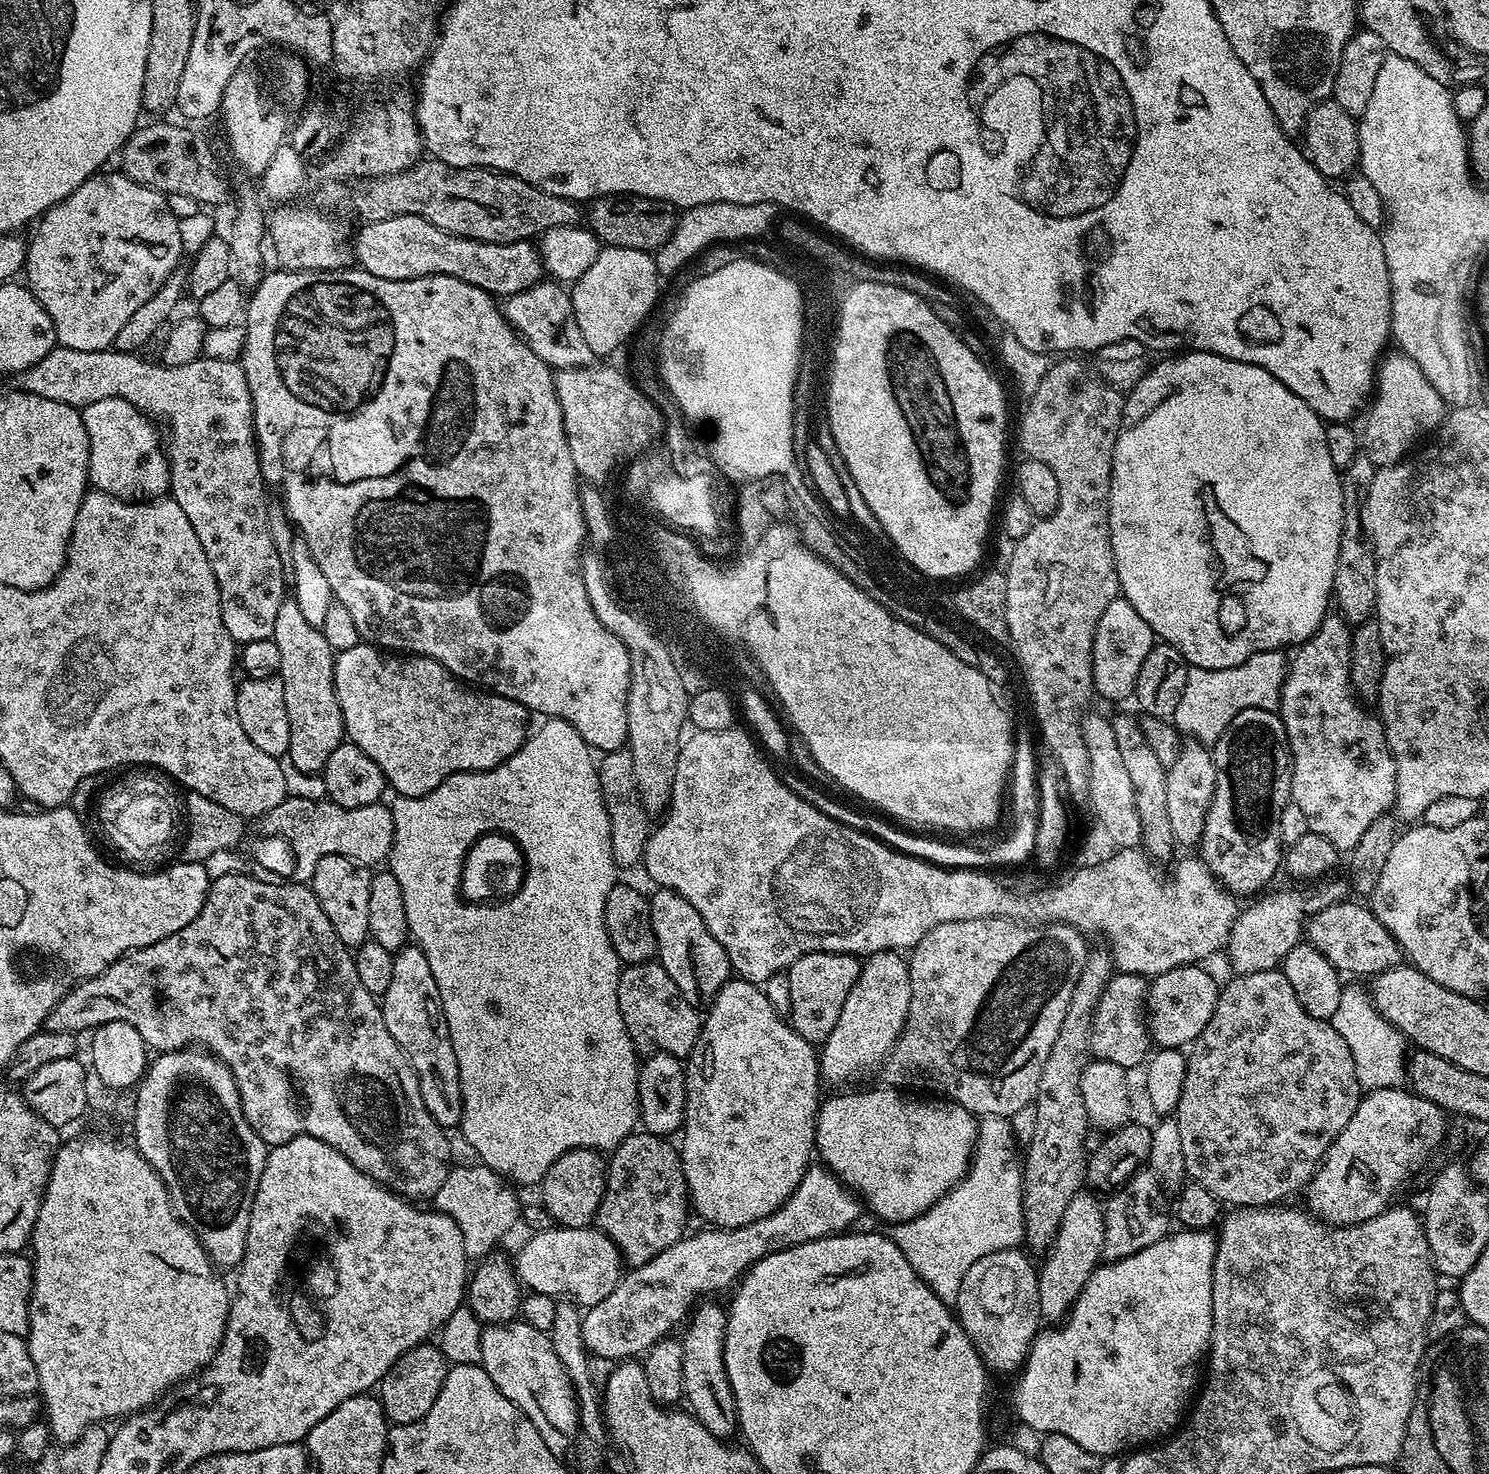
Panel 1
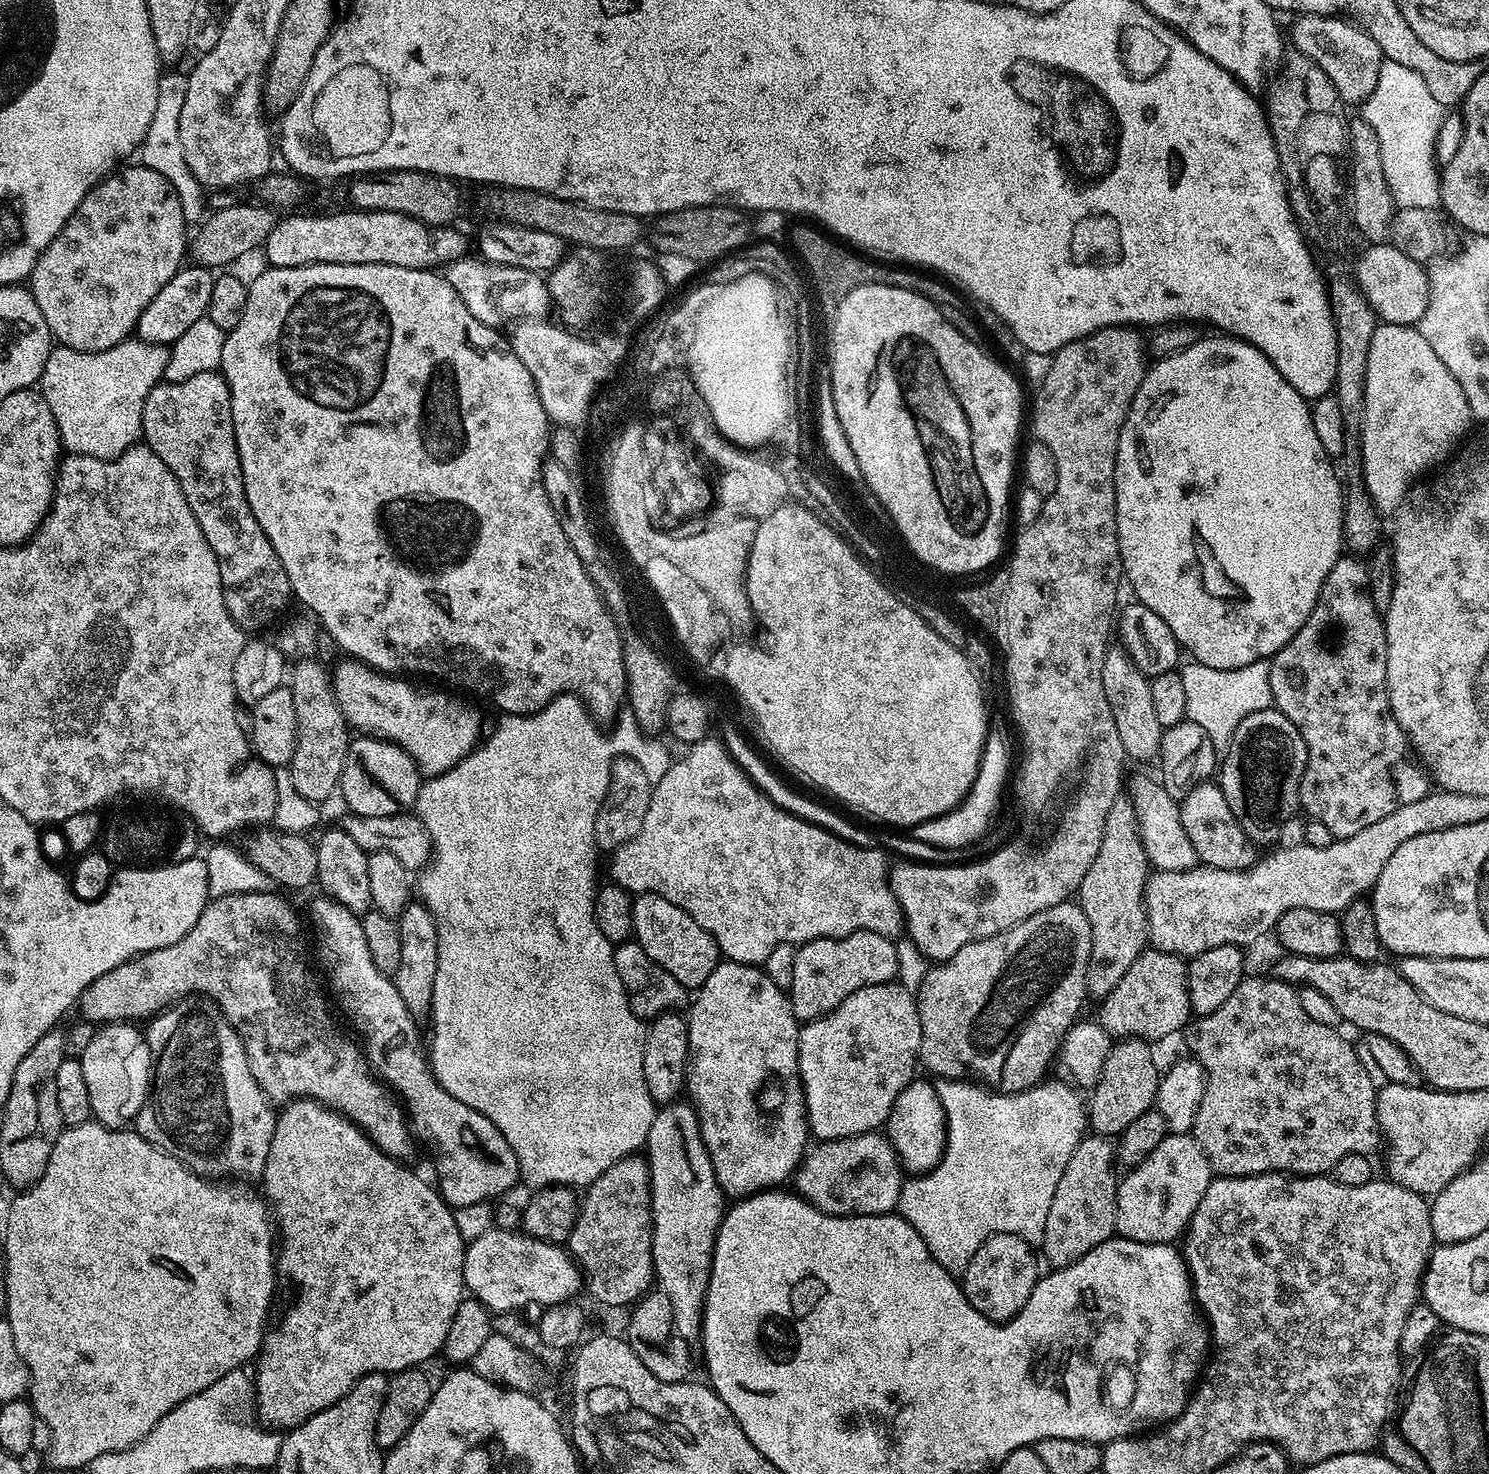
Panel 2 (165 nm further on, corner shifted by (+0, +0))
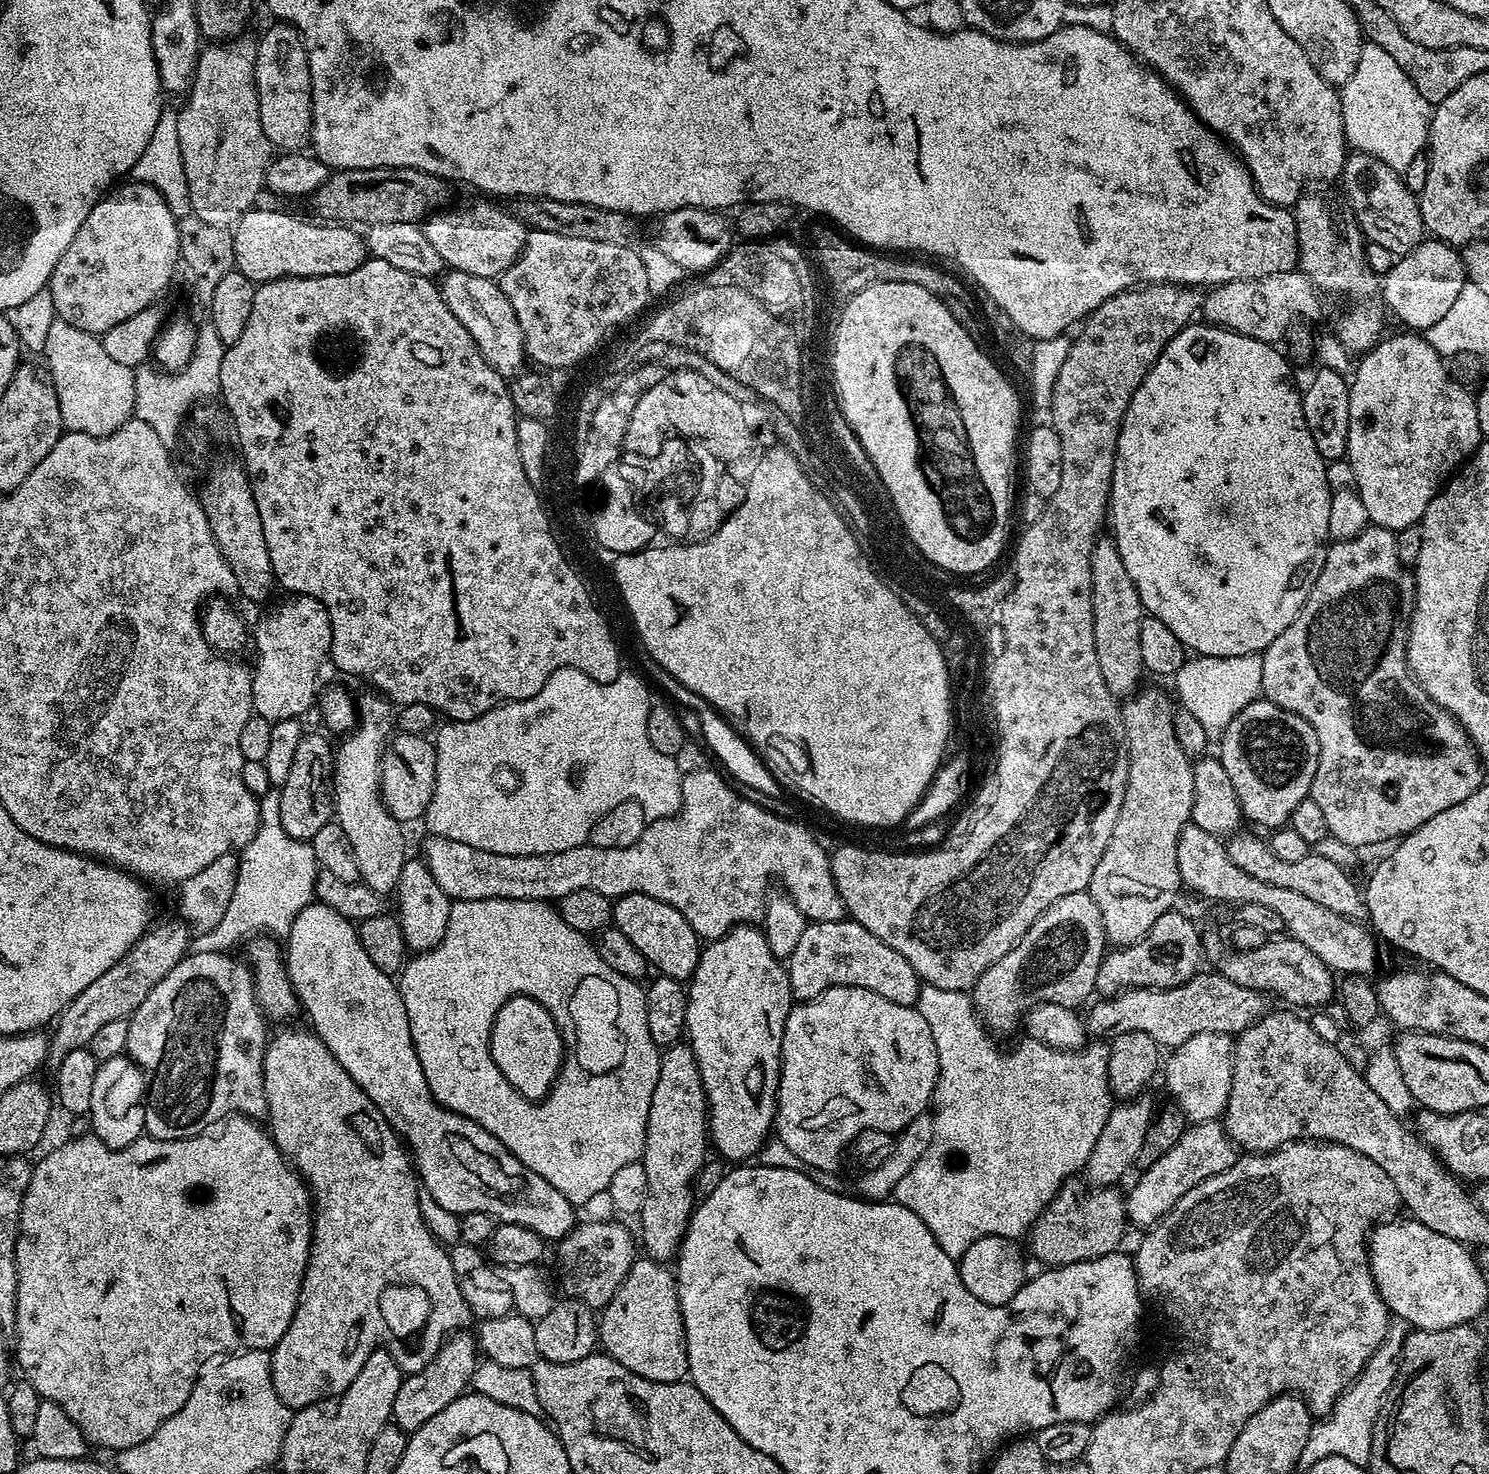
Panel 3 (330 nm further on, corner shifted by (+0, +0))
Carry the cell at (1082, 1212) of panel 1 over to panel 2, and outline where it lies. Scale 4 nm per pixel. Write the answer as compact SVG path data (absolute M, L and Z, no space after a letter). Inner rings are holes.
M1085 1135L1078 1142L1062 1179L1054 1190L1054 1202L1046 1213L1046 1230L1042 1251L1053 1269L1065 1268L1078 1262L1094 1246L1113 1239L1116 1232L1116 1190L1118 1176L1112 1173L1116 1164L1116 1149L1107 1136Z

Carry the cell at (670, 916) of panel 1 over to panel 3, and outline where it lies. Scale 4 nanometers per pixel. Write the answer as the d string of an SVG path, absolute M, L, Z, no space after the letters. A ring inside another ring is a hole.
M626 894L613 903L612 924L622 930L622 934L626 934L626 938L630 938L634 946L638 946L638 950L642 950L649 965L659 975L681 982L691 981L700 961L702 941L690 926L690 922L686 922L686 918L678 914L674 906L646 894Z

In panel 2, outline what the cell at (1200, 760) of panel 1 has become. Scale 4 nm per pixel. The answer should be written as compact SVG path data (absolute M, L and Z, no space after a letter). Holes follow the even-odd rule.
M1205 782L1194 786L1194 790L1179 801L1179 806L1182 828L1193 843L1201 865L1218 870L1242 870L1256 863L1257 845L1242 830L1238 818L1234 818L1234 810L1230 810L1230 802L1226 802L1226 794L1222 794L1219 783Z

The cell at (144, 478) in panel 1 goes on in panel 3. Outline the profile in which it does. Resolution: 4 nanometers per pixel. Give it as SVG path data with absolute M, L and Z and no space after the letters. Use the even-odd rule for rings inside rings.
M56 319L49 329L46 346L42 353L46 358L49 380L58 394L59 409L65 429L70 432L81 432L91 436L105 436L121 428L128 420L133 419L135 410L135 371L119 362L114 362L103 349L103 342L93 333L78 330L78 326L70 326L62 319Z

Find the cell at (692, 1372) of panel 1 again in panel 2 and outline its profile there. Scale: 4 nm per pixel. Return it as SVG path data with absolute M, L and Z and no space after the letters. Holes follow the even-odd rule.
M673 1102L655 1109L652 1117L652 1125L650 1126L650 1134L648 1135L648 1143L646 1145L646 1159L648 1161L648 1169L650 1170L650 1206L652 1207L652 1274L659 1291L664 1292L666 1298L670 1298L670 1310L674 1314L674 1326L678 1330L678 1334L686 1341L696 1342L699 1341L700 1331L702 1330L708 1271L712 1265L712 1251L714 1250L716 1235L720 1229L720 1223L724 1221L726 1197L724 1191L720 1188L718 1178L714 1174L714 1166L710 1162L710 1154L706 1150L706 1142L702 1142L702 1130L696 1117L696 1109L692 1107L691 1103L680 1103Z

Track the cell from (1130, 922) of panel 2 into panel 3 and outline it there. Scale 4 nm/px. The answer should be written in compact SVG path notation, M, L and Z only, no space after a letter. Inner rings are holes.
M1141 687L1139 690L1127 697L1122 704L1124 718L1124 733L1128 743L1128 785L1126 794L1122 798L1122 810L1118 814L1118 822L1114 822L1114 834L1110 834L1110 842L1106 846L1106 854L1094 866L1094 874L1090 878L1086 891L1094 898L1094 906L1098 906L1098 914L1102 914L1102 926L1104 927L1104 939L1109 945L1117 948L1125 948L1131 944L1136 944L1148 933L1150 926L1162 918L1162 914L1173 911L1176 895L1182 892L1180 883L1180 871L1178 870L1178 838L1182 834L1184 825L1189 823L1192 818L1192 807L1194 806L1194 774L1192 773L1193 761L1182 750L1178 742L1178 734L1174 734L1174 700L1160 688Z

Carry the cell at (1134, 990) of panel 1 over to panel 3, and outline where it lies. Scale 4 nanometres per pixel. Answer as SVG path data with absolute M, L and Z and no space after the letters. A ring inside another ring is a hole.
M1179 910L1162 914L1154 926L1136 944L1105 951L1098 966L1095 995L1100 998L1117 996L1127 988L1173 988L1182 986L1196 975L1202 964L1202 932Z

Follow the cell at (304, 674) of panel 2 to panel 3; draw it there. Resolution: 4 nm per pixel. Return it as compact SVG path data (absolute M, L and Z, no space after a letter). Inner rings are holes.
M305 734L300 739L298 751L294 753L294 762L290 765L290 774L286 777L286 782L278 788L281 796L282 827L290 838L296 840L311 842L314 834L318 834L318 830L329 824L334 816L334 748L333 745L328 745L329 737L324 736Z

